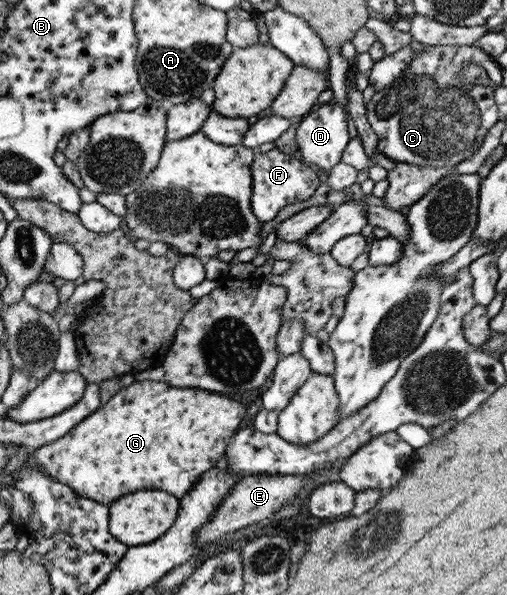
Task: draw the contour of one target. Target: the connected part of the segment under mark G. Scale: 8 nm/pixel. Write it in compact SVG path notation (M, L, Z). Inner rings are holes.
M135 381L129 386L121 387L106 404L100 405L98 410L95 410L90 416L84 418L82 422L76 424L62 438L34 449L32 454L30 454L30 458L28 458L28 465L42 467L48 473L50 479L54 479L54 481L58 481L62 485L67 485L78 497L83 496L100 504L105 504L108 507L118 496L144 490L166 490L166 492L178 496L180 500L186 492L190 492L193 489L193 484L196 484L200 480L200 476L204 472L208 472L208 469L219 466L220 460L225 458L226 450L229 448L232 438L240 430L238 426L240 426L240 422L242 422L244 416L246 416L246 407L242 403L238 403L238 401L232 399L231 396L202 390L200 387L174 388L164 381Z

